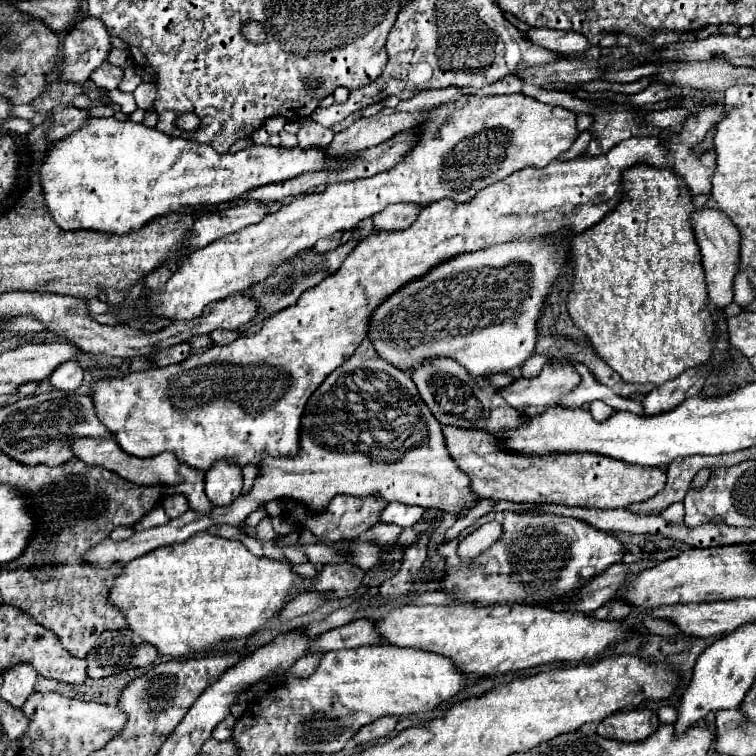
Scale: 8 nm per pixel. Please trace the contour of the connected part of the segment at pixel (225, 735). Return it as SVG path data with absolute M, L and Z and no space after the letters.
M226 716L216 728L214 728L214 732L212 732L212 738L216 738L216 740L230 740L232 738L232 726L234 726L234 718L232 716Z

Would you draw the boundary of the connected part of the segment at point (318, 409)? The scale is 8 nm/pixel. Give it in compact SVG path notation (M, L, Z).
M366 338L356 348L356 352L342 366L338 366L322 382L322 386L308 398L308 404L306 404L302 420L300 420L298 454L296 456L280 456L280 458L266 456L260 462L260 472L258 472L254 486L250 488L248 494L242 494L230 506L218 506L206 514L188 510L180 518L174 518L164 526L134 532L134 536L128 540L114 542L110 538L106 538L104 542L92 546L92 550L88 550L84 554L84 562L92 564L92 566L112 566L114 562L128 564L130 560L144 556L154 548L184 542L188 536L192 536L200 530L208 530L212 524L238 526L240 522L244 522L244 518L248 518L250 512L254 512L258 506L262 506L274 498L296 498L296 500L304 502L310 510L322 512L322 510L326 510L330 500L338 494L378 496L386 502L402 502L402 504L410 504L410 506L422 506L424 510L434 508L434 510L442 510L448 514L458 514L466 508L472 508L480 500L472 492L468 476L456 466L456 462L448 454L446 442L442 436L442 424L436 422L436 418L432 418L432 412L428 410L428 406L424 406L424 400L420 398L410 374L398 370L396 366L386 362L382 356L378 356L376 350L372 348L370 338Z

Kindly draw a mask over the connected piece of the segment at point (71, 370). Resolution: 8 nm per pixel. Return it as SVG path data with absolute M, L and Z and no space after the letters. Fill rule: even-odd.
M68 360L64 362L64 366L58 366L52 376L50 376L50 384L52 388L58 390L76 390L82 384L82 376L84 370L76 360Z

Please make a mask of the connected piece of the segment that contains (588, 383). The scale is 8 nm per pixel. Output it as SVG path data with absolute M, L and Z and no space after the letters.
M586 370L586 378L582 378L582 384L576 390L572 390L570 394L566 394L566 398L562 396L558 400L558 404L568 406L568 408L578 408L584 402L594 402L594 400L602 400L602 402L610 404L614 410L628 410L628 412L634 412L638 416L644 414L644 408L638 400L618 396L616 392L612 392L604 384L596 382L596 378L588 370Z

